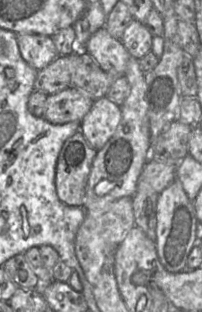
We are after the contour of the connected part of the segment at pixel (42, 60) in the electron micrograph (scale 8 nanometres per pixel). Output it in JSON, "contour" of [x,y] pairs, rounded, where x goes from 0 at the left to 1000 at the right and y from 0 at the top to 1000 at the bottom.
{"contour":[[[84,109],[84,138],[104,183],[183,228],[238,212],[292,179],[248,115]]]}

